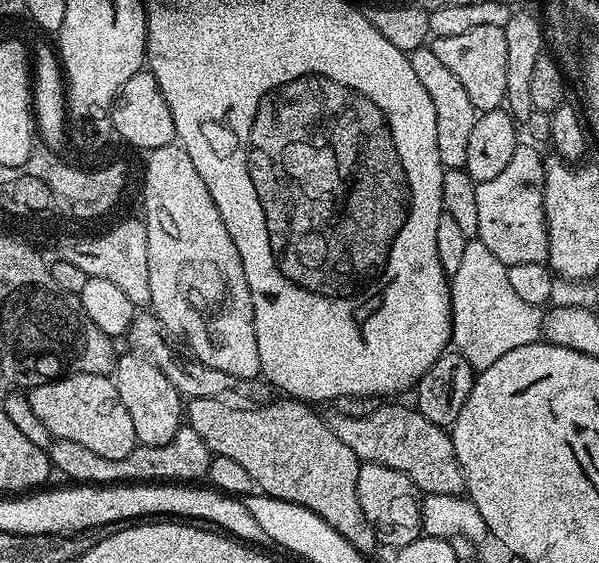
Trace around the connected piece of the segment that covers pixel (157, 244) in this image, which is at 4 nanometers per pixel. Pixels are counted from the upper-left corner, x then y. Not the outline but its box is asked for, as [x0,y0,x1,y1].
[142,144,262,380]

